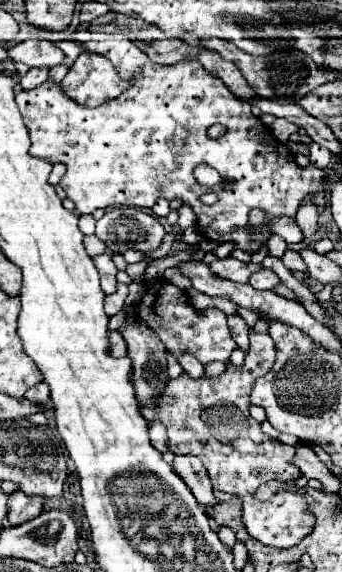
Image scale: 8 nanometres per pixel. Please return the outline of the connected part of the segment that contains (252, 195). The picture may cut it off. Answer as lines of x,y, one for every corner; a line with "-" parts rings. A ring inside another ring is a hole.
78,25
70,33
68,39
82,41
84,51
92,49
94,53
102,53
106,59
112,61
112,65
122,79
138,77
138,81
126,93
102,103
96,109
70,101
62,93
62,87
58,83
52,83
50,79
38,85
36,89
20,93
18,107
30,131
30,139
32,139
30,153
50,163
64,163
68,167
68,173
66,177
62,177
60,185
64,187
64,191
68,193
68,199
74,201
80,213
92,213
94,209
108,207
108,205
152,207
158,197
164,197
168,201
174,197
180,197
184,203
190,203
194,207
196,217
198,217
198,231
204,233
206,239
220,241
220,243
234,241
238,249
246,253
254,253
260,249
262,243
268,241
270,235
246,233
244,227
248,223
248,213
252,207
260,207
268,211
268,215
272,217
276,215
294,217
300,201
308,193
318,193
316,197
318,207
326,203
324,185
322,185
322,179
326,177
326,173
314,165
298,167
288,145
274,139
272,131
264,127
264,123
258,117
252,115
252,105
248,101
234,97
230,89
226,89
222,79
208,73
202,65
198,65
198,61
180,61
178,65
170,65
170,67
158,65
146,57
146,53
138,47
136,41
90,29
90,25
-
216,123
226,127
226,133
218,141
206,137
208,127
-
202,163
214,167
224,179
232,179
234,187
230,187
228,191
222,187
214,187
214,189
202,187
194,177
194,169
-
208,191
218,195
218,201
214,205
204,205
200,201
200,195

